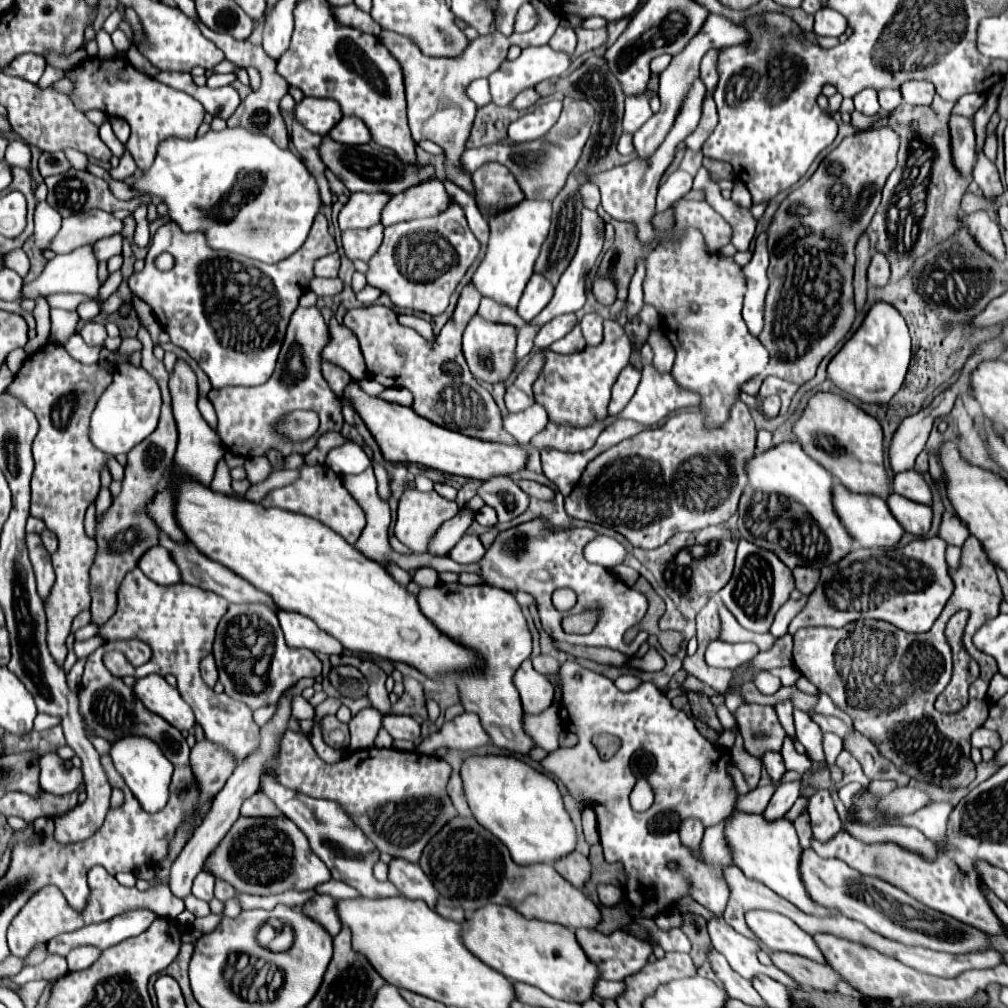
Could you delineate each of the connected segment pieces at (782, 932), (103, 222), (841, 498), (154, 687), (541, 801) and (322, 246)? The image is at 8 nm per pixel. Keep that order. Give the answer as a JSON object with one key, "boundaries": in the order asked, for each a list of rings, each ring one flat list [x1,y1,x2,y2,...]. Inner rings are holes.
{"boundaries":[[[756,909,745,914,745,920,754,935,770,949,770,951,786,951,796,953,818,963,826,963,812,935,796,927,790,919,776,912]],[[94,209,84,215,72,215,62,221,58,235,50,241,48,249,58,253,70,253,82,245,94,245,98,239,120,233,122,221,112,213]],[[834,485,832,499,834,499,834,511,836,511,838,519,844,523,844,529,852,535,852,539,858,547,866,547,866,549,872,549,872,547,892,549,892,547,896,547,896,543,900,541,904,529,894,519,894,515,890,513,884,499,880,499,878,495,852,493,844,485]],[[148,675,148,677,136,679,132,689,134,689,134,695,144,703,144,707,148,707,148,711,160,715,176,729,186,731,194,727,196,719,190,705,180,697,176,687,166,683,164,677]],[[476,755,460,767,464,799,476,821,496,835,518,865,554,863,576,847,576,831,556,783,510,755]],[[322,213,316,215,306,243,288,259,274,265,264,265,242,255,216,251,208,247,204,233,184,233,180,231,178,223,168,221,152,237,146,267,140,273,134,273,128,279,128,285,140,299,144,299,154,309,154,315,164,331,170,335,170,341,184,347,188,355,198,361,202,371,210,377,214,389,230,385,260,385,268,381,274,371,274,357,278,357,280,353,290,315,296,311,298,299,304,295,304,291,308,291,308,283,314,277,316,259,334,251,336,243,328,231,328,221],[160,253,170,253,174,257,174,267,170,271,160,271,156,267,154,261]]]}

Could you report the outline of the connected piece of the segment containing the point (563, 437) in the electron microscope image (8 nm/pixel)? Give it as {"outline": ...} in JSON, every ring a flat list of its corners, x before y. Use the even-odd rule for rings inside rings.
{"outline":[[608,417,602,423,594,423,592,427,586,429,572,429,564,425,548,425,542,433,538,433,530,442,532,447,542,451,544,447,552,447,558,451,568,451,568,453,578,453,578,451,588,451,594,447,596,437,604,431,604,427,612,423,612,417]]}

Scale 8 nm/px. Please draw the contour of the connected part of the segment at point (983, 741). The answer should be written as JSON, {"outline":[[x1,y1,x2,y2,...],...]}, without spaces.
{"outline":[[980,727,980,729,976,729,974,735,972,735,972,747,978,747,978,749,982,749,982,747,992,747,994,751,998,751,998,749,1002,747,1000,735,998,735,996,731,990,731,990,729]]}

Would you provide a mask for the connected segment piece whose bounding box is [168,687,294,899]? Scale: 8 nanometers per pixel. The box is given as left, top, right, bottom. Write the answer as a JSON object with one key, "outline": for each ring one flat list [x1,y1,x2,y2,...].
{"outline":[[290,687,290,691,284,691,282,699,276,705,274,717,260,727,260,747,252,755,248,755,248,759,244,759,244,763,238,763,238,767,234,769,234,773,226,781,226,785,222,787,222,791,214,797,214,803,212,803,210,813,206,815,206,819,202,821,202,825,196,829,194,837,186,843,184,851,180,851,180,855,176,857,176,863,172,863,172,875,170,875,168,887,172,889,172,893,178,899,186,899,190,895,192,881,202,871,202,865,204,865,206,857,216,849,216,843,220,843,220,839,224,839,224,835,230,831,232,823,240,817,240,805,244,803,244,799,248,799,248,795,254,795,258,791,260,771,264,769,264,763,268,763,268,759,272,759,272,755,276,753,278,743,282,741,282,735,288,731,288,721,292,717,292,713,290,713,292,711,292,699,294,699,292,689,294,687]]}

